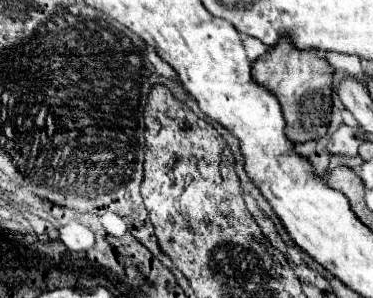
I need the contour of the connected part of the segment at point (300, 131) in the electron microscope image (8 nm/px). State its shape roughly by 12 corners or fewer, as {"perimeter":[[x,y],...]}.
{"perimeter":[[279,42],[253,80],[281,104],[291,142],[319,140],[331,116],[331,66]]}

